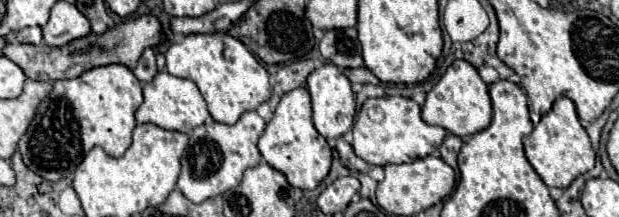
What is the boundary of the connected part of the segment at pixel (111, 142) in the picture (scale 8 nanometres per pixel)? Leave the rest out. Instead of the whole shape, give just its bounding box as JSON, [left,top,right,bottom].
[19,64,143,182]

